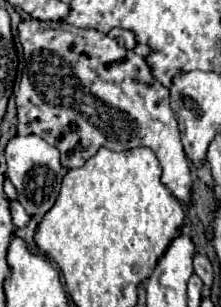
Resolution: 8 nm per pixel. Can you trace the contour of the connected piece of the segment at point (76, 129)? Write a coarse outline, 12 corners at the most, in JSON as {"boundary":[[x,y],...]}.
{"boundary":[[22,20],[18,134],[64,168],[146,146],[188,202],[170,92],[98,30]]}

